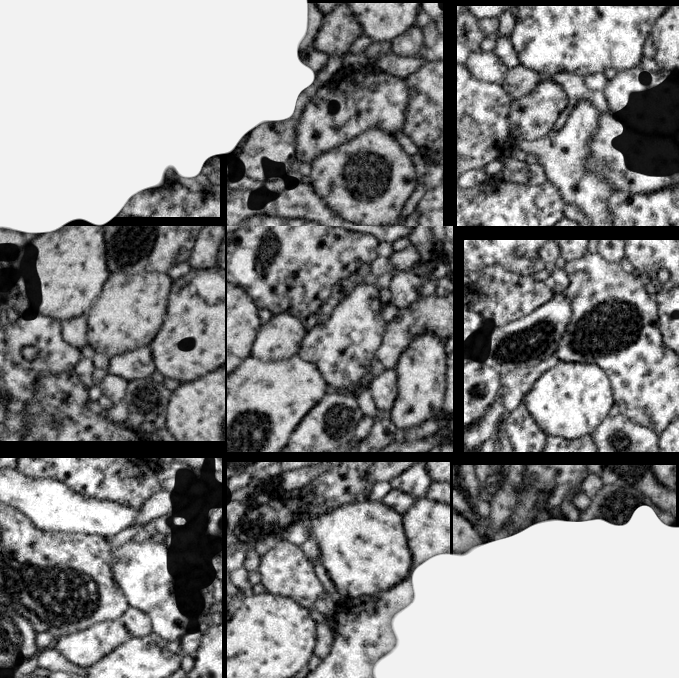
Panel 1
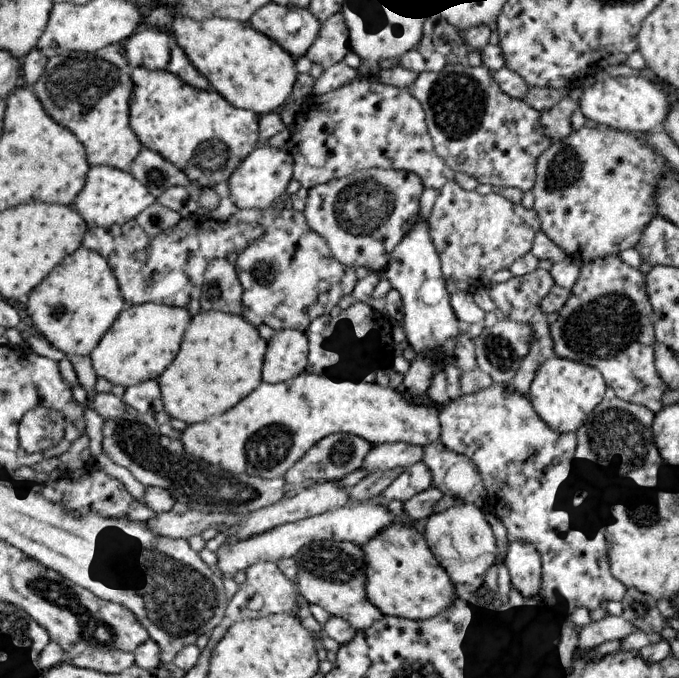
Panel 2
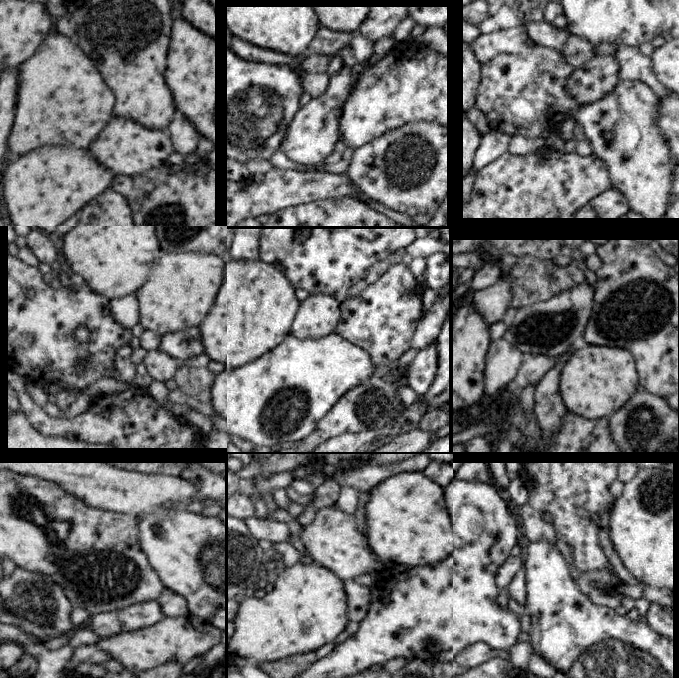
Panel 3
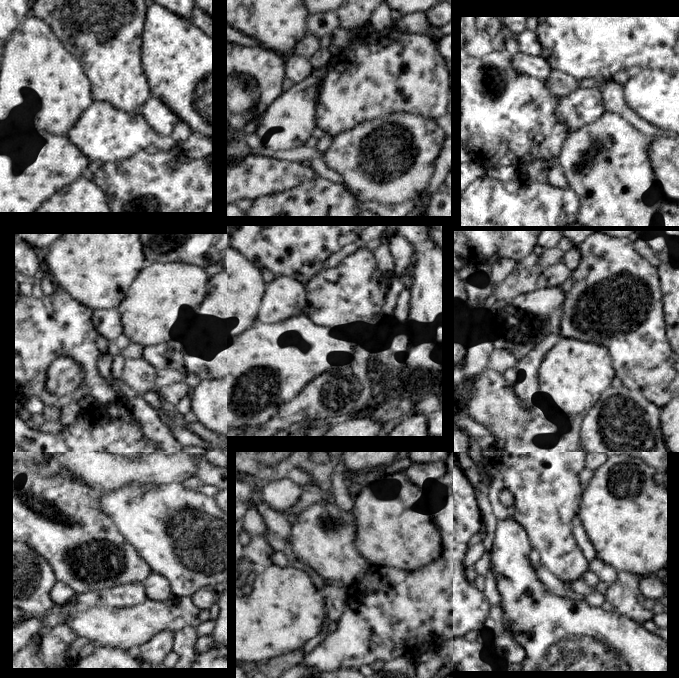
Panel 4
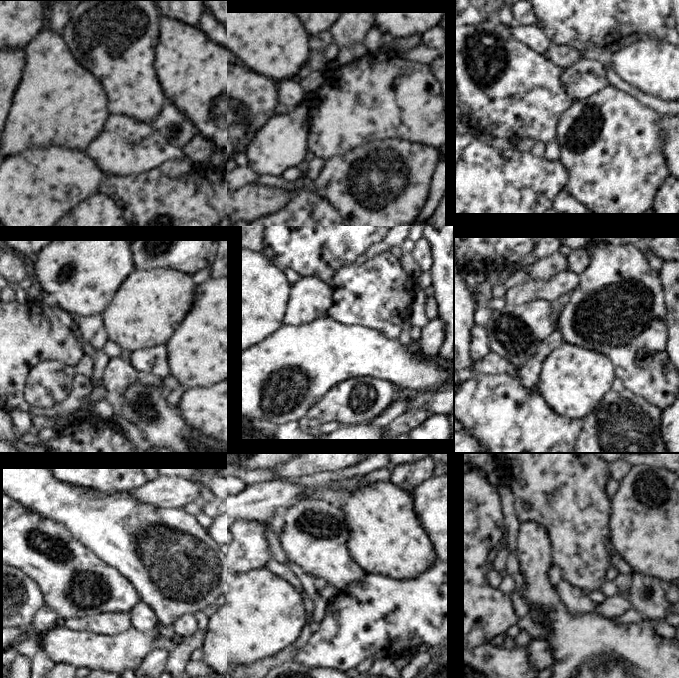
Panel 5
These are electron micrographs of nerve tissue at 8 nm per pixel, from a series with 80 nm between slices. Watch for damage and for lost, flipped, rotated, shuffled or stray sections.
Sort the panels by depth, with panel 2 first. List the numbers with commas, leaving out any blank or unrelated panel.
2, 5, 4, 3, 1

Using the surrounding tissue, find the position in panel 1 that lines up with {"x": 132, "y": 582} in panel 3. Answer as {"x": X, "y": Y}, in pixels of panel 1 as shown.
{"x": 93, "y": 604}

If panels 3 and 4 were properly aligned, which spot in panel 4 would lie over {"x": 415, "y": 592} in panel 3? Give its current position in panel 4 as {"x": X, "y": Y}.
{"x": 395, "y": 594}

